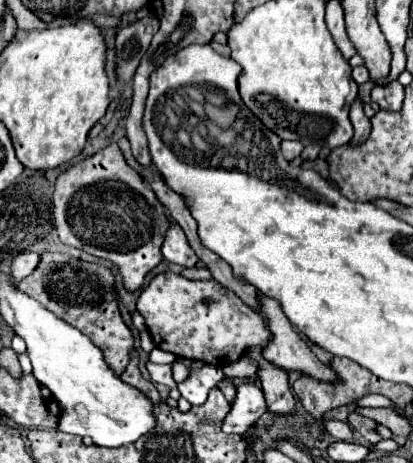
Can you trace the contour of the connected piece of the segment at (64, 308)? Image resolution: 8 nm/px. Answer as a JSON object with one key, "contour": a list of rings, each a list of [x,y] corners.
{"contour":[[[46,252],[42,254],[42,262],[36,268],[36,274],[24,278],[24,282],[18,284],[18,290],[38,300],[46,310],[50,310],[70,326],[84,332],[96,346],[104,350],[108,364],[118,374],[124,372],[130,362],[130,352],[134,350],[134,336],[120,316],[114,292],[114,276],[106,266],[80,262],[70,254]]]}

